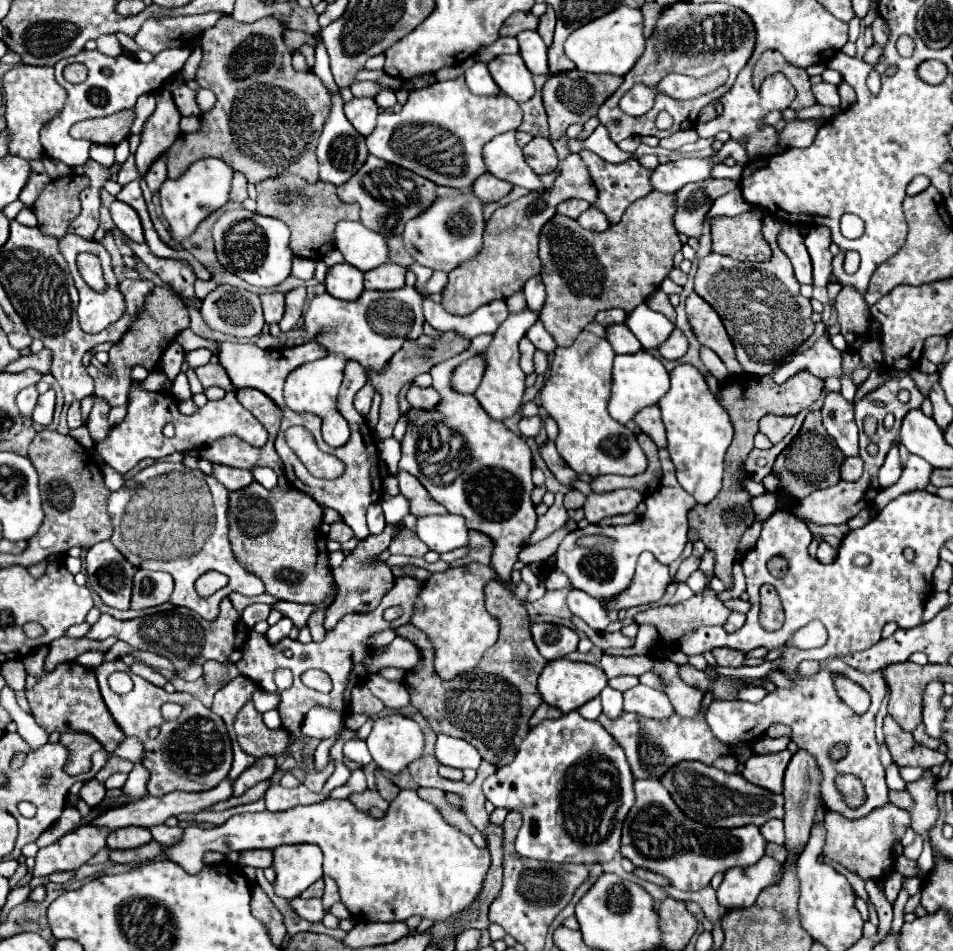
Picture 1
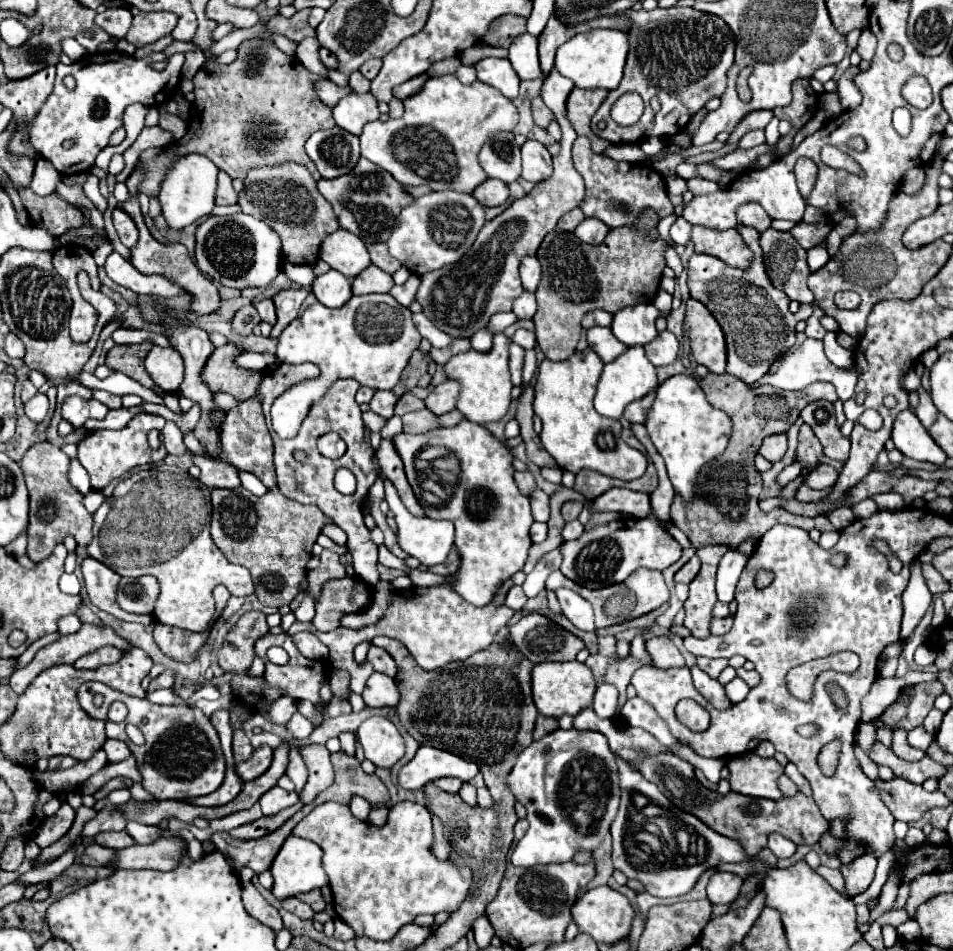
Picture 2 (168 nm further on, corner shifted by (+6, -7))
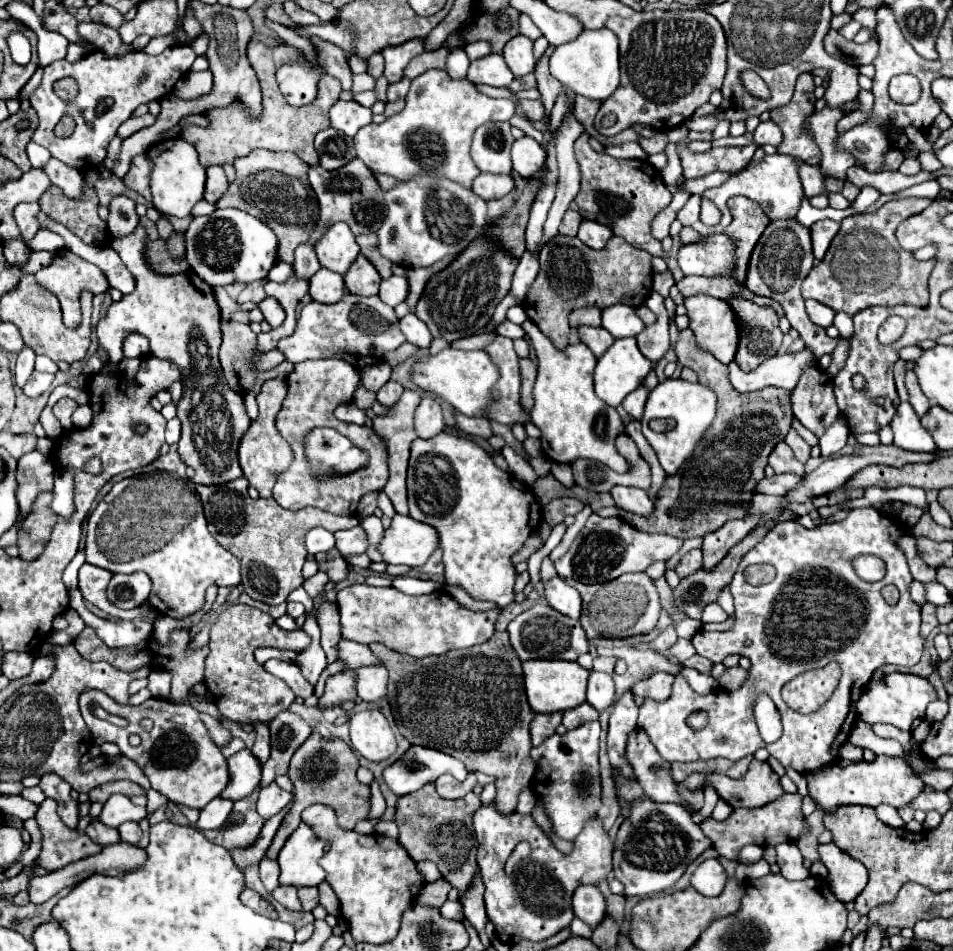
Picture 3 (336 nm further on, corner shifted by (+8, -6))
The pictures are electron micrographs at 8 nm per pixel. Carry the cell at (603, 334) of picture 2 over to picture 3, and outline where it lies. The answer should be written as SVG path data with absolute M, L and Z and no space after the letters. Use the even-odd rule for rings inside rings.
M580 326L578 328L578 336L580 336L580 340L600 358L608 348L610 348L610 344L614 342L614 338L612 338L612 334L608 332L608 330L604 330L604 328L594 328L594 326Z

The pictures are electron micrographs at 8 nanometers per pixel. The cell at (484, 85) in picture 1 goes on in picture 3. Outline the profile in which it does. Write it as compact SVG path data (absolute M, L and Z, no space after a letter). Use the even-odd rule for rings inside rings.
M450 48L450 54L446 58L446 72L450 74L450 78L454 78L454 80L466 78L468 66L470 66L470 60L468 60L464 48Z

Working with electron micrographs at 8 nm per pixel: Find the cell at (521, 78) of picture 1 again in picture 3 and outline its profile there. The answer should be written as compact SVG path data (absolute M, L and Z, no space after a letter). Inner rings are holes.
M488 54L480 60L470 62L470 70L466 78L472 84L488 84L488 86L498 86L498 88L506 88L514 80L512 72L508 70L500 54Z

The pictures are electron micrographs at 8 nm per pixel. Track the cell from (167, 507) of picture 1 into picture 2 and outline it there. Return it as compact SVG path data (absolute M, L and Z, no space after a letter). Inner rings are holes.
M152 467L120 481L114 493L94 513L94 539L86 551L90 557L102 561L122 577L154 575L160 583L160 597L154 609L154 617L160 623L200 633L208 631L214 623L216 605L212 599L212 589L216 585L226 585L232 595L248 597L254 595L254 583L246 567L228 563L220 549L214 545L210 537L210 487L196 481L198 479L190 477L190 473L172 467Z

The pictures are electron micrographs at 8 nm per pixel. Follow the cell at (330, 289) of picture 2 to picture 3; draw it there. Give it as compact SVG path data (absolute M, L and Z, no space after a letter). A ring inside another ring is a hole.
M320 268L312 278L310 278L310 296L312 300L318 300L322 304L334 304L346 294L346 286L340 274L330 272L326 268Z

